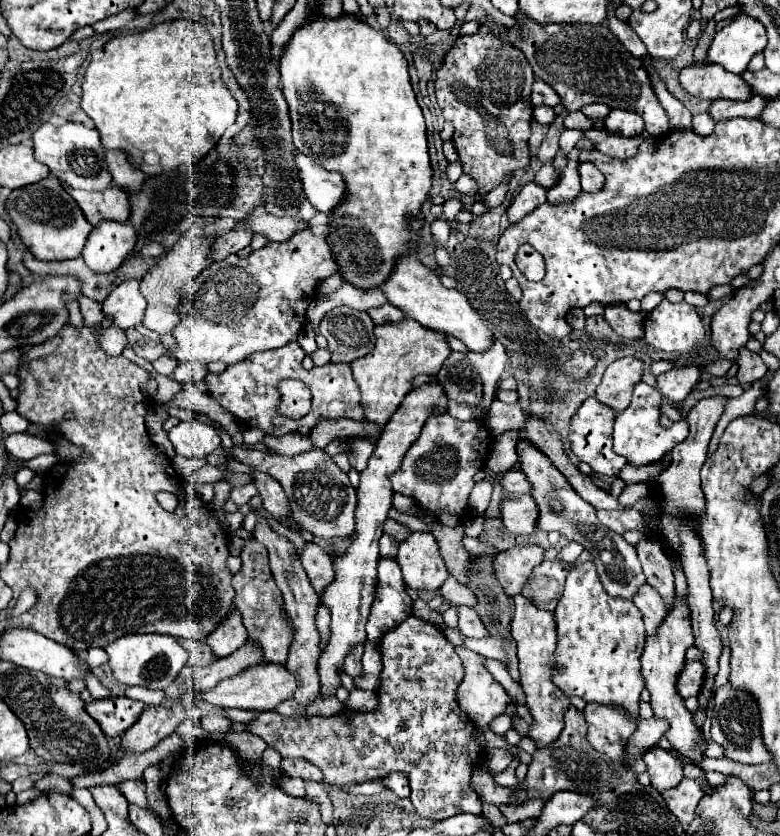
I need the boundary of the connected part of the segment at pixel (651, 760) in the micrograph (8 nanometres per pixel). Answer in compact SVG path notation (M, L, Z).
M652 749L650 753L644 755L644 763L648 767L652 787L656 791L666 791L676 787L682 781L682 763L666 749Z

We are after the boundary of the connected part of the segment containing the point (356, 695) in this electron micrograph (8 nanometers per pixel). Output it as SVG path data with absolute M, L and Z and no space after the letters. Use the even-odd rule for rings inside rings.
M352 689L348 699L344 701L346 707L354 711L374 711L378 705L378 697L374 691L362 691L362 689Z

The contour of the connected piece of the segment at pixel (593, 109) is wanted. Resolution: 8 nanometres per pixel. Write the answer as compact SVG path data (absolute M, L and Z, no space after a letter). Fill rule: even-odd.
M594 103L594 105L584 105L582 107L582 113L592 119L592 121L602 121L608 113L610 113L610 107L608 105L602 105L602 103Z

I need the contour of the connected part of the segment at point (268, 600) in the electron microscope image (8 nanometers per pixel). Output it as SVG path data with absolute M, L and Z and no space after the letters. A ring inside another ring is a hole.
M252 539L252 541L246 541L240 557L242 557L242 569L234 575L232 587L236 591L234 605L242 615L242 623L248 631L248 639L258 641L262 645L266 661L284 663L284 657L288 657L288 645L292 643L292 629L286 625L286 619L282 613L284 601L282 601L280 589L274 583L266 549L264 545Z

